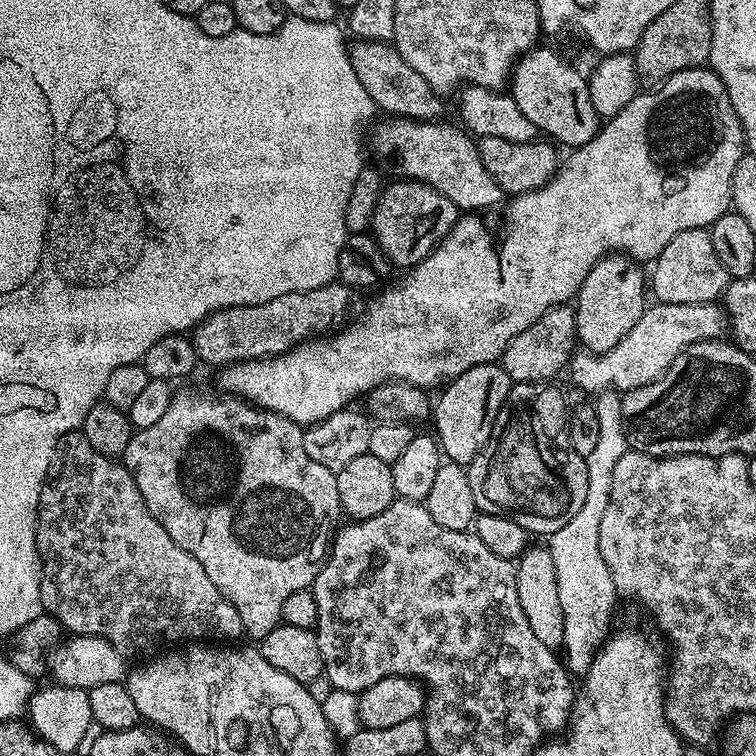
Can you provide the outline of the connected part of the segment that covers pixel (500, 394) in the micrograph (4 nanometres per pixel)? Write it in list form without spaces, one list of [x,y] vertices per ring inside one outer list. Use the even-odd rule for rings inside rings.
[[[499,363],[483,364],[466,370],[439,393],[440,401],[434,404],[434,435],[441,453],[451,463],[467,466],[484,449],[513,383]]]

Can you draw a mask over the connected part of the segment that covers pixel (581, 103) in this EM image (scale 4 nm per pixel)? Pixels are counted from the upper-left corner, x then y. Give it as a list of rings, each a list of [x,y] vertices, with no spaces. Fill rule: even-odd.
[[[543,46],[533,48],[516,61],[509,77],[508,92],[539,133],[559,145],[570,146],[569,149],[575,150],[590,142],[602,127],[602,118],[590,100],[587,77]]]

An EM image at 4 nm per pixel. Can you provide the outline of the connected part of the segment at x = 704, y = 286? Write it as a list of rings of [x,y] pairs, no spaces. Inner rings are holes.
[[[707,228],[682,230],[682,234],[674,234],[674,238],[666,242],[662,254],[656,256],[651,268],[650,292],[662,304],[711,304],[723,297],[730,283],[726,266],[722,266],[722,261],[714,251],[712,234]]]

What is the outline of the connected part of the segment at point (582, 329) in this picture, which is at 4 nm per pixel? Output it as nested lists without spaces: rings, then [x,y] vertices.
[[[609,254],[600,259],[586,274],[580,292],[576,295],[576,339],[587,351],[594,353],[609,352],[630,330],[634,322],[642,318],[646,307],[646,272],[632,257],[623,254]]]

